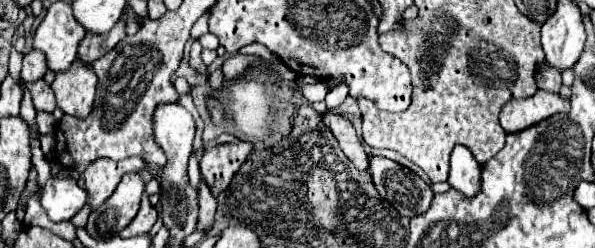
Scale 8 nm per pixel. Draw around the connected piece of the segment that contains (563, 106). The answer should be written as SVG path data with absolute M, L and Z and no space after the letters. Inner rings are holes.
M538 90L534 96L506 102L500 110L500 124L506 132L520 132L556 112L568 112L568 108L570 100L554 92Z

